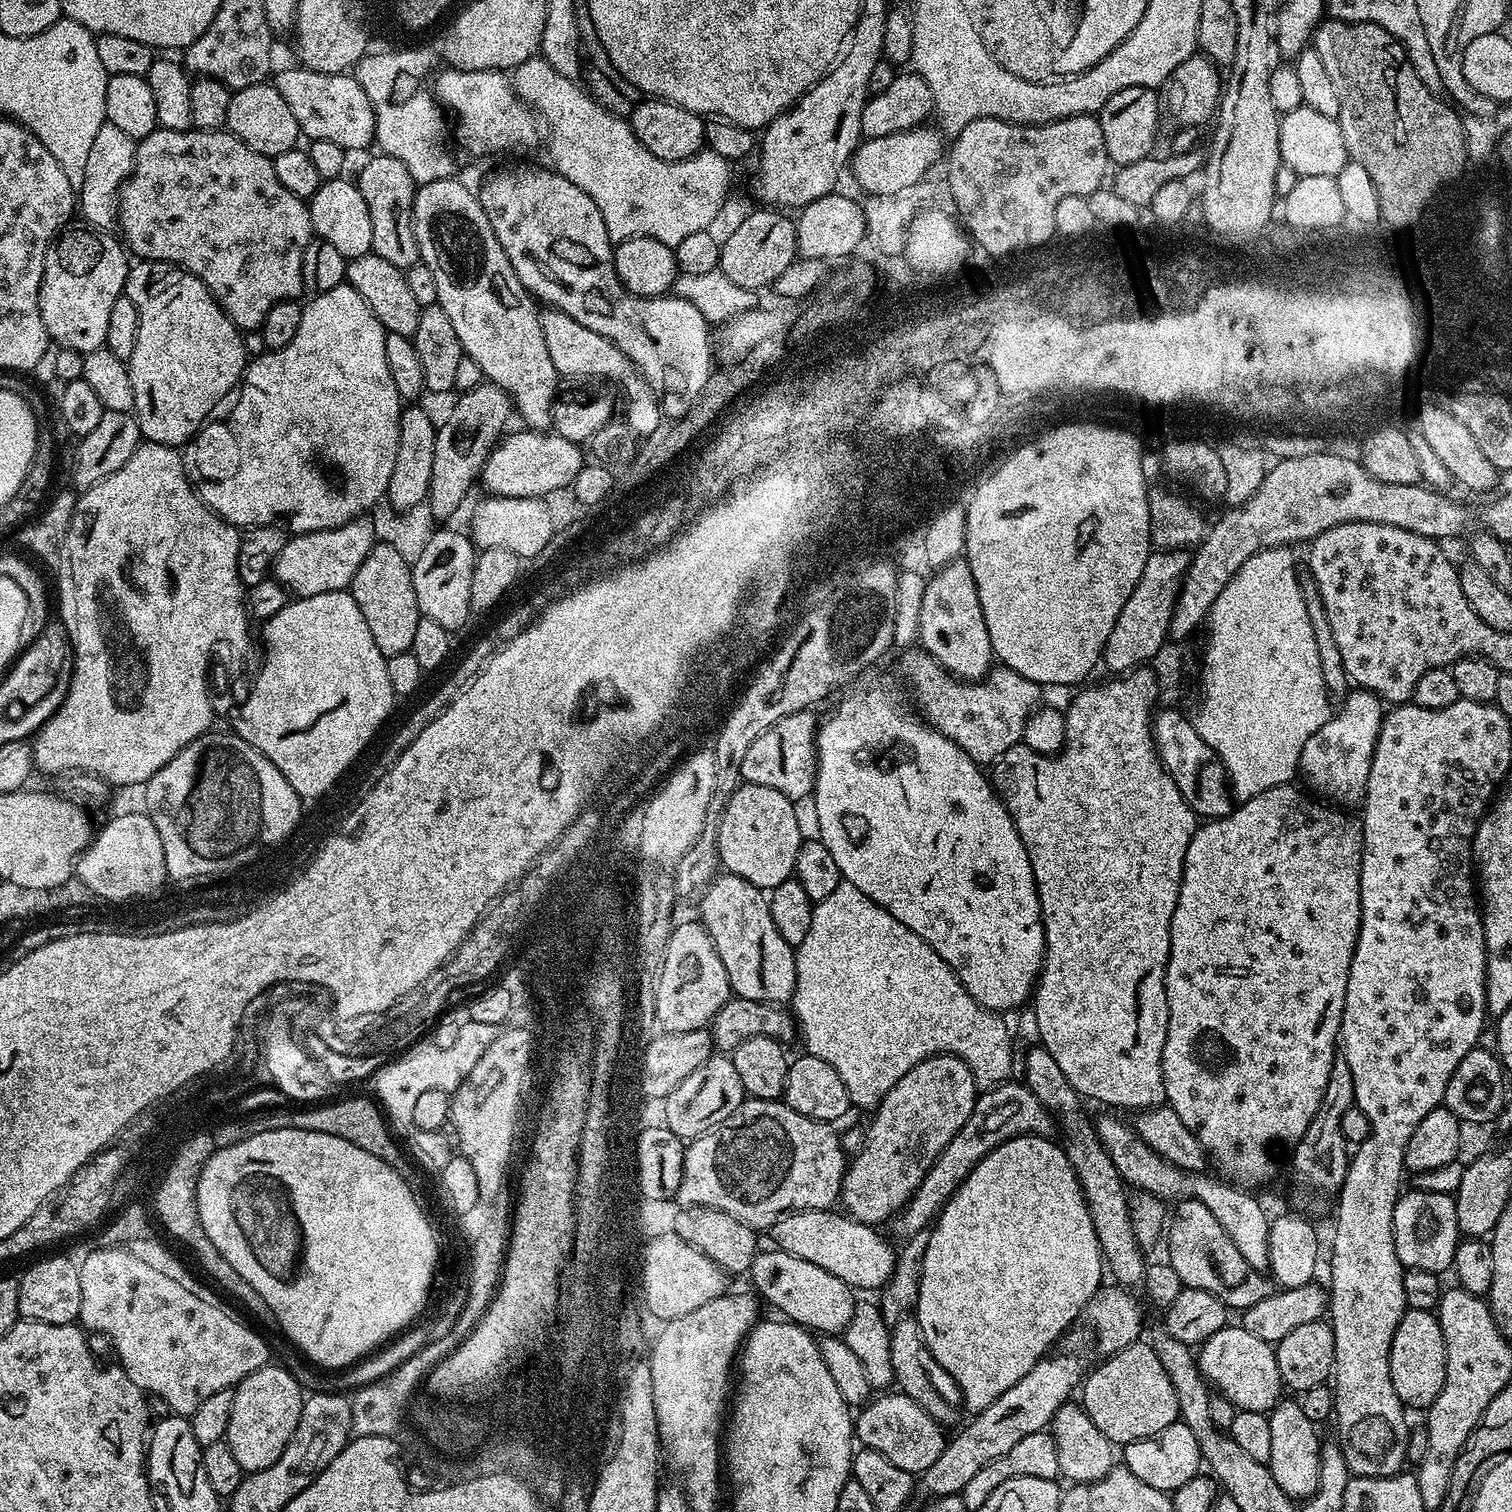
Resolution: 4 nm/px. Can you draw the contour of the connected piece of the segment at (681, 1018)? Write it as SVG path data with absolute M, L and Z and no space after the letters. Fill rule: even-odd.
M692 918L685 924L677 923L666 944L665 962L662 979L657 996L657 1022L666 1032L689 1032L699 1028L708 1028L712 1019L722 1010L722 1006L733 995L730 978L726 974L726 966L722 966L722 958L718 958L718 950L704 929L699 919Z

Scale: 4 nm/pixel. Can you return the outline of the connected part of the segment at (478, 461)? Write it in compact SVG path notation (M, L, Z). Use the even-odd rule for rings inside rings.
M482 382L469 392L457 395L456 405L444 421L439 421L434 442L433 473L430 474L429 492L426 499L435 519L447 522L466 494L473 491L475 482L484 471L488 455L505 435L504 427L514 416L512 399L497 384Z

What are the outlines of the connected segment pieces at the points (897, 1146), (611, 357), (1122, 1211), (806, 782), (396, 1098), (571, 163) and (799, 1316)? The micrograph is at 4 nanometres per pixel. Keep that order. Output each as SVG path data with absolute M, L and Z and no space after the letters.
M932 1056L929 1060L918 1062L918 1066L914 1066L914 1070L910 1070L906 1074L902 1074L902 1078L898 1080L895 1086L890 1090L890 1094L886 1094L882 1098L882 1102L876 1105L871 1113L872 1125L868 1128L868 1133L862 1136L862 1143L859 1145L857 1155L851 1157L850 1163L844 1169L844 1182L842 1185L842 1204L846 1207L847 1215L853 1220L862 1222L863 1224L871 1224L880 1226L880 1223L891 1221L892 1217L907 1204L908 1199L918 1190L918 1186L926 1178L926 1174L930 1170L930 1166L934 1166L934 1162L938 1158L938 1154L942 1154L942 1150L946 1150L946 1146L950 1146L950 1138L954 1138L954 1134L958 1134L958 1130L962 1130L962 1126L966 1126L966 1118L970 1118L970 1110L974 1110L978 1089L976 1087L976 1079L970 1070L970 1066L966 1066L966 1062L962 1062L957 1056Z
M548 306L540 312L542 338L546 338L546 351L550 354L550 362L554 362L557 373L564 376L580 376L576 378L592 378L613 380L624 391L628 399L625 406L626 423L637 437L645 438L662 422L662 409L658 393L643 376L640 375L632 359L622 354L622 350L613 340L608 340L602 334L594 334L594 330L586 330L570 314L559 312L557 308Z
M1035 1046L1024 1056L1024 1076L1023 1083L1046 1106L1046 1110L1051 1112L1055 1123L1064 1131L1062 1147L1070 1166L1074 1166L1078 1182L1084 1191L1084 1197L1088 1203L1088 1209L1092 1215L1094 1228L1100 1239L1100 1249L1104 1252L1104 1262L1109 1273L1116 1275L1115 1283L1119 1287L1129 1290L1136 1290L1136 1287L1143 1285L1146 1280L1146 1256L1145 1249L1141 1248L1138 1238L1134 1234L1132 1226L1130 1196L1127 1196L1124 1179L1118 1174L1114 1162L1106 1154L1106 1150L1100 1145L1100 1139L1096 1137L1096 1130L1093 1121L1088 1121L1086 1113L1080 1109L1082 1097L1080 1093L1070 1086L1066 1074L1062 1074L1062 1069L1058 1062L1054 1062L1054 1057L1050 1050L1043 1046Z
M811 711L795 712L767 728L762 734L758 734L758 738L750 742L746 750L746 758L742 758L741 781L746 784L770 786L770 790L778 790L786 794L791 801L811 797L812 787L816 784L816 733L818 731L818 720L815 720L812 715Z
M471 1020L462 1028L461 1034L450 1049L442 1049L433 1042L417 1042L399 1056L389 1059L370 1077L370 1084L376 1091L372 1092L387 1119L400 1128L411 1129L414 1102L418 1102L419 1096L426 1094L426 1090L442 1090L449 1094L455 1092L456 1087L470 1074L470 1070L474 1070L478 1058L486 1054L496 1035L497 1025Z
M539 54L519 64L510 79L512 89L546 125L546 148L548 144L555 171L594 198L594 206L598 206L602 213L602 222L606 222L608 236L613 242L649 236L674 246L689 234L706 232L713 227L712 223L719 218L732 188L733 165L722 158L722 154L701 150L685 160L663 160L650 154L650 150L638 142L631 123L625 117L623 120L610 109L603 108L598 101L591 100L576 80L558 74L558 70L554 70L554 66Z
M779 1250L771 1251L757 1251L750 1269L752 1284L757 1288L755 1291L759 1299L763 1303L765 1300L766 1303L773 1304L780 1311L777 1313L783 1314L791 1323L807 1328L813 1333L843 1333L858 1301L853 1288L842 1282L842 1278L834 1278L830 1270L822 1270L822 1266L806 1262L806 1258L794 1258Z

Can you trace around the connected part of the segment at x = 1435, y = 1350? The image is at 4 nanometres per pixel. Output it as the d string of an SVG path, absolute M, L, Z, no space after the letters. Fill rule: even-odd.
M1408 1308L1398 1330L1394 1330L1394 1342L1390 1346L1390 1382L1394 1382L1394 1394L1409 1409L1426 1410L1438 1398L1446 1382L1446 1346L1442 1338L1440 1321L1432 1312Z

